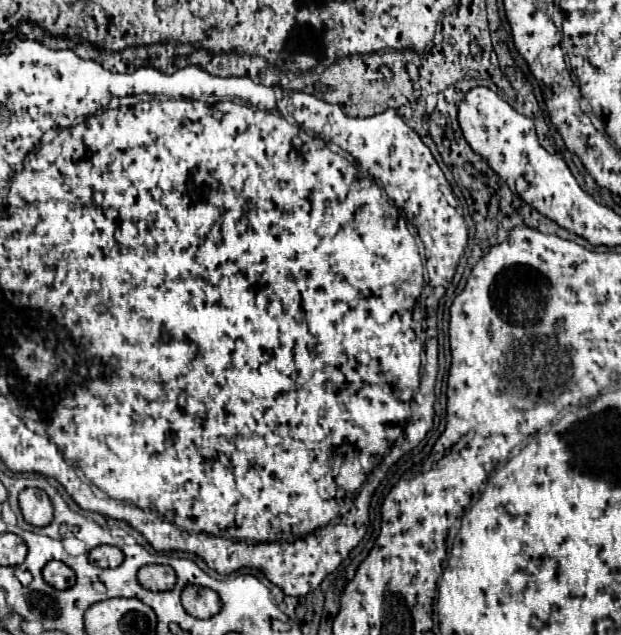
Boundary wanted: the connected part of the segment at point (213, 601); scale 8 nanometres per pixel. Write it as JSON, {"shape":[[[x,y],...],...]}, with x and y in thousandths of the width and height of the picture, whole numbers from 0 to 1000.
{"shape":[[[304,921],[291,934],[291,953],[308,972],[317,975],[337,975],[353,965],[356,959],[356,943],[343,928],[320,924],[320,921]]]}

